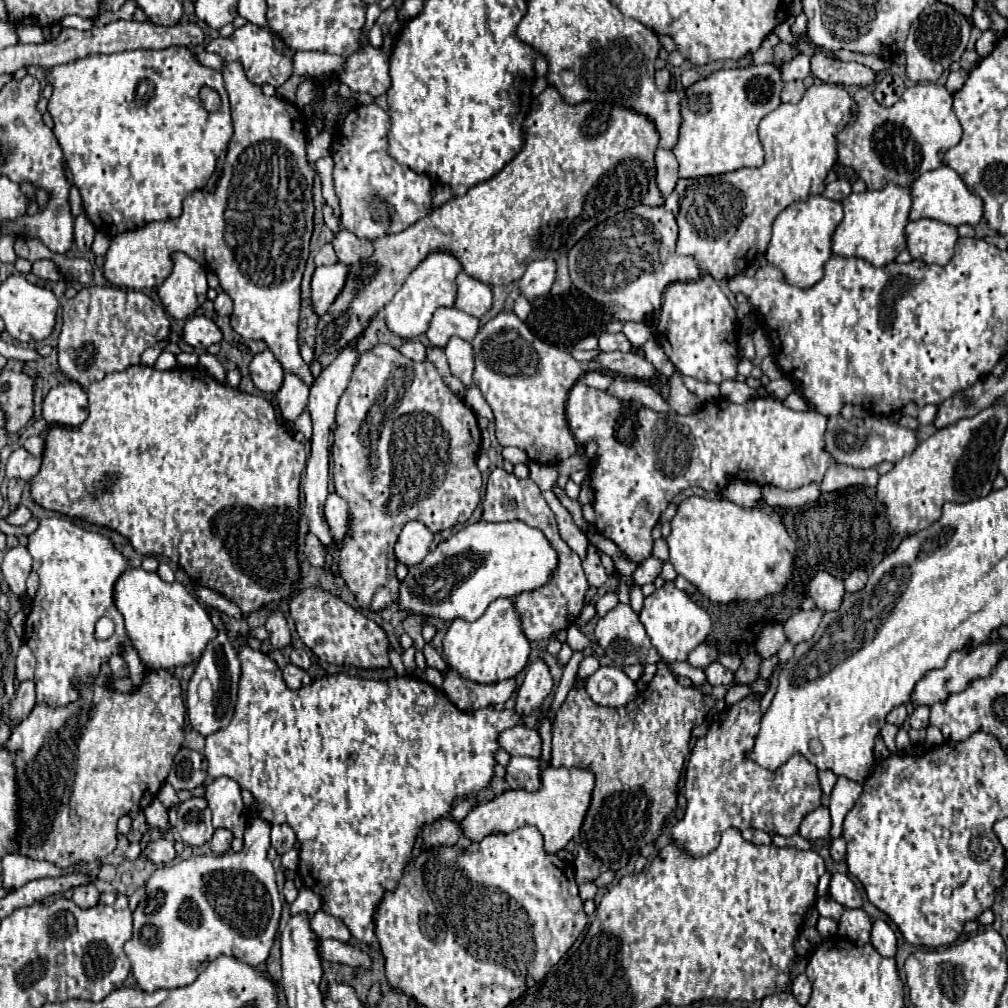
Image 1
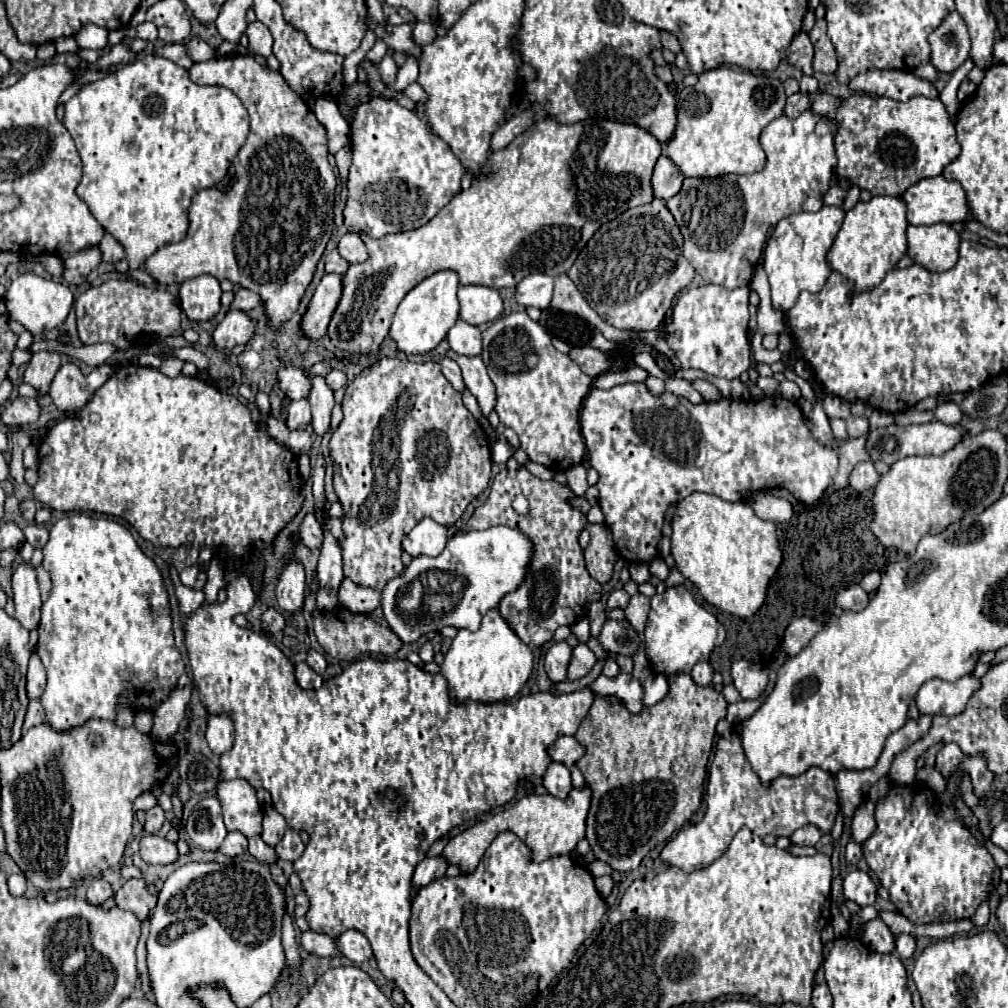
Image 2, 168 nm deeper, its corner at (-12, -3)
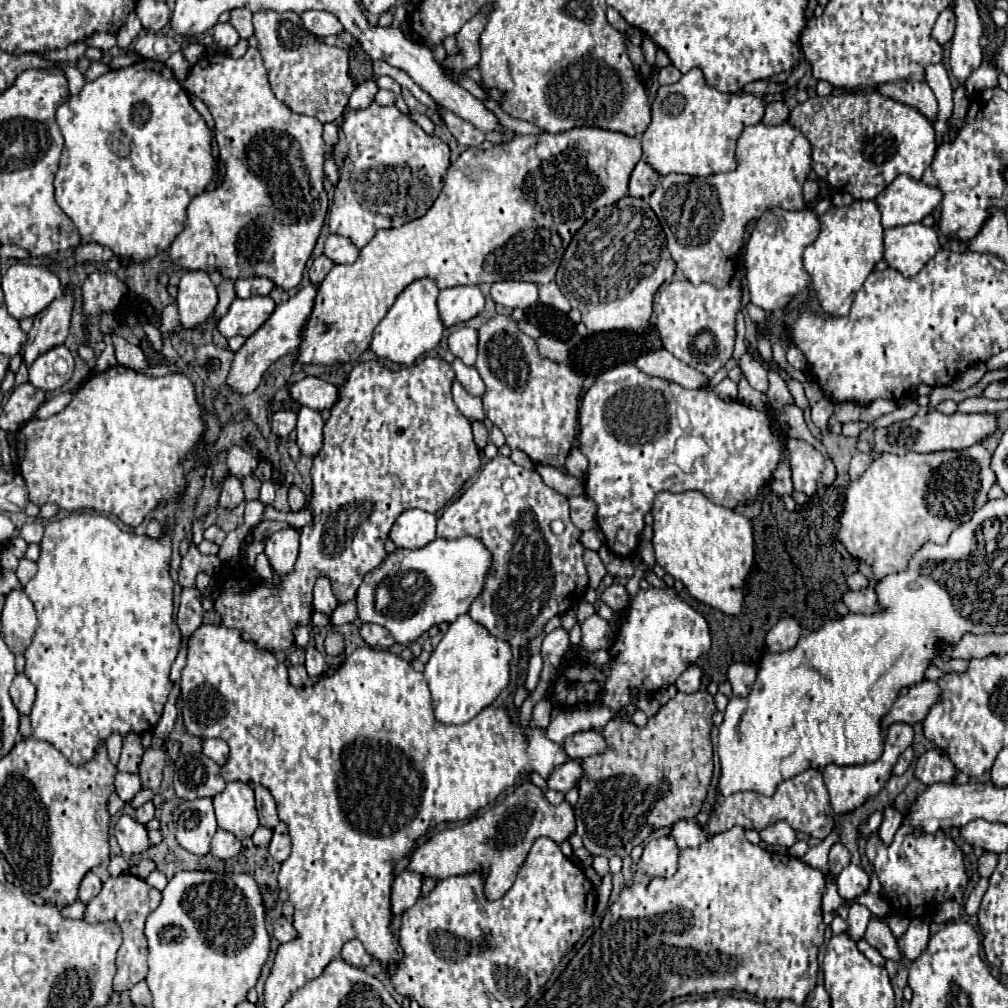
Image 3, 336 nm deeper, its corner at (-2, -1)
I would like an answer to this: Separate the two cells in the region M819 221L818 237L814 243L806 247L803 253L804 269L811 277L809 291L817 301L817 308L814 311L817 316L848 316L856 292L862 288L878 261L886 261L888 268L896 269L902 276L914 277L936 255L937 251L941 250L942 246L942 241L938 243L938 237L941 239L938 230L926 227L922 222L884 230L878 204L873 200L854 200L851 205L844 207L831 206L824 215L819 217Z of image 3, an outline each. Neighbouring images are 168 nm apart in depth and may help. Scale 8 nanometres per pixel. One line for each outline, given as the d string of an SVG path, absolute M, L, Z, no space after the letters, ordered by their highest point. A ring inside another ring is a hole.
M854 200L851 205L844 207L831 206L824 215L819 217L820 231L814 243L808 245L803 253L803 264L811 277L809 291L817 301L814 311L817 316L848 316L856 292L862 288L864 281L873 272L874 265L883 260L884 227L878 204L873 200Z
M922 222L884 230L883 261L902 276L914 277L941 250L940 233Z

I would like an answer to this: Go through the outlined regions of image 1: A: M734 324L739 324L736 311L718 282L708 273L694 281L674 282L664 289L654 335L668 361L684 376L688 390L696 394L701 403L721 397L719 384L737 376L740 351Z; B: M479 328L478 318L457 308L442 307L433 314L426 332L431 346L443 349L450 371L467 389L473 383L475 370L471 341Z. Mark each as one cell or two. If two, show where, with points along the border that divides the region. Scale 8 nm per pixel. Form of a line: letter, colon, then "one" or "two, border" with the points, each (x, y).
A: two, border (684, 376), (691, 376), (700, 381), (712, 381), (718, 385)
B: two, border (470, 342), (461, 337), (454, 336), (443, 348)

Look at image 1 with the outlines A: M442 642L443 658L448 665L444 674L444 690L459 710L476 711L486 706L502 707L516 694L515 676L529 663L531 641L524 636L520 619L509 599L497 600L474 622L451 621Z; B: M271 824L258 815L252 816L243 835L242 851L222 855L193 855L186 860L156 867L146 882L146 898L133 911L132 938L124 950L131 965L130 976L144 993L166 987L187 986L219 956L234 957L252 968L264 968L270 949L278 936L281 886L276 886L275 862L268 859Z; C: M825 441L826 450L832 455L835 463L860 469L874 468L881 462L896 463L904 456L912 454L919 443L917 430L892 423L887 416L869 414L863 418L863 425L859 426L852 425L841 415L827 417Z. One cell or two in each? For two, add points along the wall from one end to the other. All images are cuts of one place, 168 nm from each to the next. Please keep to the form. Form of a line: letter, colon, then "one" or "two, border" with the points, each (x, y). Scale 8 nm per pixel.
A: two, border (448, 669), (457, 672), (466, 679), (479, 683), (494, 683), (501, 679), (514, 678)
B: one
C: one

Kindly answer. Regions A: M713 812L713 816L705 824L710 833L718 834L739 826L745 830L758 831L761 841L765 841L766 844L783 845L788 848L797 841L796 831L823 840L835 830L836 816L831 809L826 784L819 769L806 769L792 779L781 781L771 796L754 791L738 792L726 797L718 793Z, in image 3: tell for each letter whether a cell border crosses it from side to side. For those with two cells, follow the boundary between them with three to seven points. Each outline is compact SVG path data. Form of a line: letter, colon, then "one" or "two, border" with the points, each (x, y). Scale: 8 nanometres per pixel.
A: two, border (796, 830), (784, 820), (778, 820), (765, 826), (759, 832)

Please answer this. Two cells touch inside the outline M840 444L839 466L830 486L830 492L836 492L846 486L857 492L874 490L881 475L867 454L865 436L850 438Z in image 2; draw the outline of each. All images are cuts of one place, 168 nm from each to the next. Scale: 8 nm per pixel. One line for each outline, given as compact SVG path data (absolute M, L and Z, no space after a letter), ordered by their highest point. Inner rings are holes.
M860 436L860 438L855 439L850 438L840 444L839 466L830 486L830 492L836 492L849 486L848 479L852 468L857 463L870 459L865 449L865 436Z
M871 459L857 463L849 475L848 484L850 488L857 492L874 490L881 476L874 467L874 462Z

